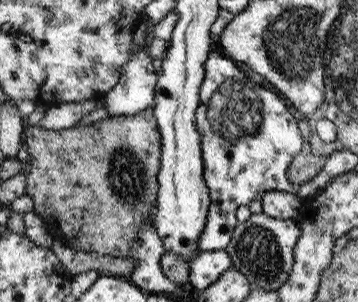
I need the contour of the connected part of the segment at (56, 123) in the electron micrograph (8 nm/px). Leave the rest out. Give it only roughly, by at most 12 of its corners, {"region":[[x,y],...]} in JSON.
{"region":[[91,99],[47,109],[38,125],[68,129],[99,108]]}

